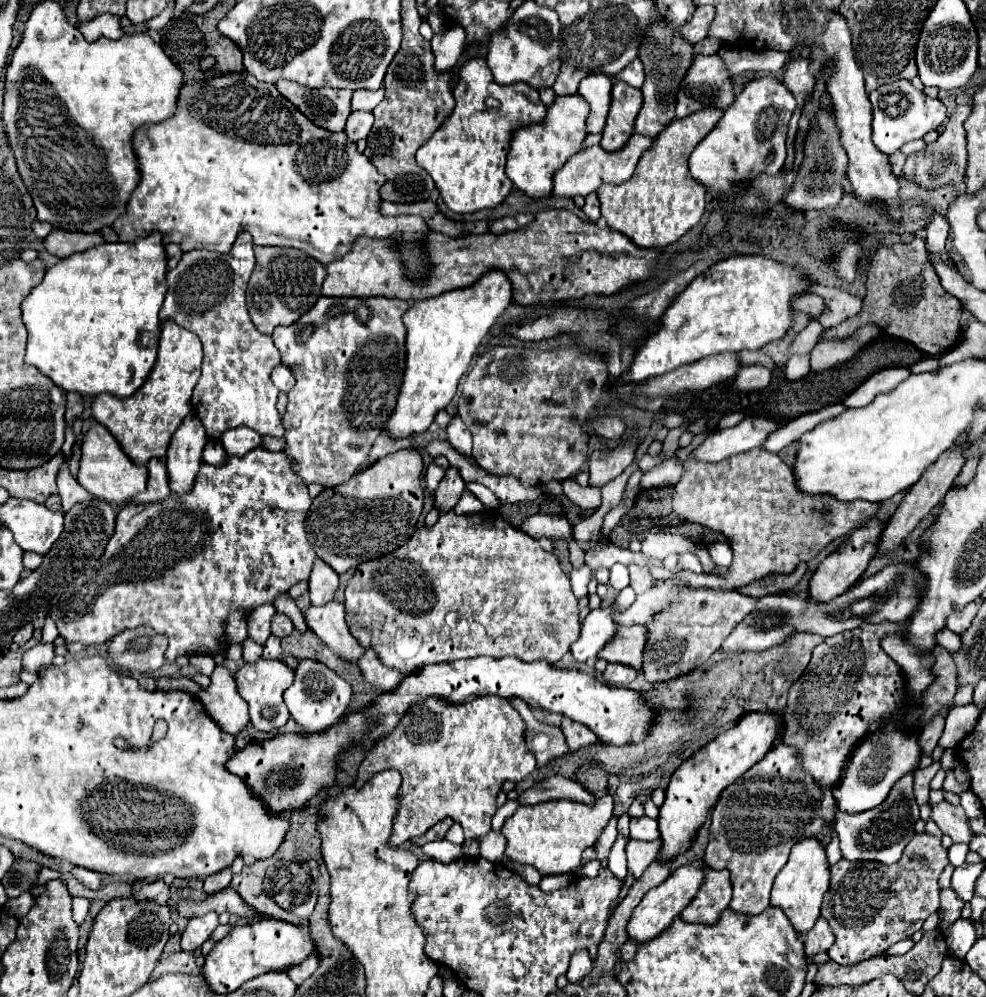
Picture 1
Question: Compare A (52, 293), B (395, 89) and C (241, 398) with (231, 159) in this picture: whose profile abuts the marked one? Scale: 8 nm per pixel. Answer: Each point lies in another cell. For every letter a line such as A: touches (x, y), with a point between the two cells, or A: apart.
A: touches (144, 237)
B: touches (378, 172)
C: touches (223, 252)

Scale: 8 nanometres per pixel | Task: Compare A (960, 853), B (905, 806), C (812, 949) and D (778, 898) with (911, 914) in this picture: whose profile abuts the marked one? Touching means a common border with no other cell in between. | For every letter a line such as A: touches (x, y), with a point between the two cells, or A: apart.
A: touches (947, 855)
B: touches (880, 861)
C: touches (831, 931)
D: touches (825, 892)

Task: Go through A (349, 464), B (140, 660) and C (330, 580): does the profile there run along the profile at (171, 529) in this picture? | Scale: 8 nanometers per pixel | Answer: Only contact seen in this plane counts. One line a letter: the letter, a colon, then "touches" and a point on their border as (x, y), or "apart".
A: touches (292, 468)
B: touches (152, 630)
C: touches (311, 568)

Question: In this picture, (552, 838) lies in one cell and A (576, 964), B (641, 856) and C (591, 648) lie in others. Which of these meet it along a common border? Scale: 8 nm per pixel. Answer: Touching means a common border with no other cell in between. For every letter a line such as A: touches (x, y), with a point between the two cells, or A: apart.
A: apart
B: apart
C: apart

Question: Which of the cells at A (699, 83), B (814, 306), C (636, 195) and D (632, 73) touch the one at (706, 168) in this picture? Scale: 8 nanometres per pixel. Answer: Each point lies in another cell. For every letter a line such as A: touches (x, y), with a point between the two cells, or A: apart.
A: touches (731, 103)
B: apart
C: touches (691, 154)
D: apart

